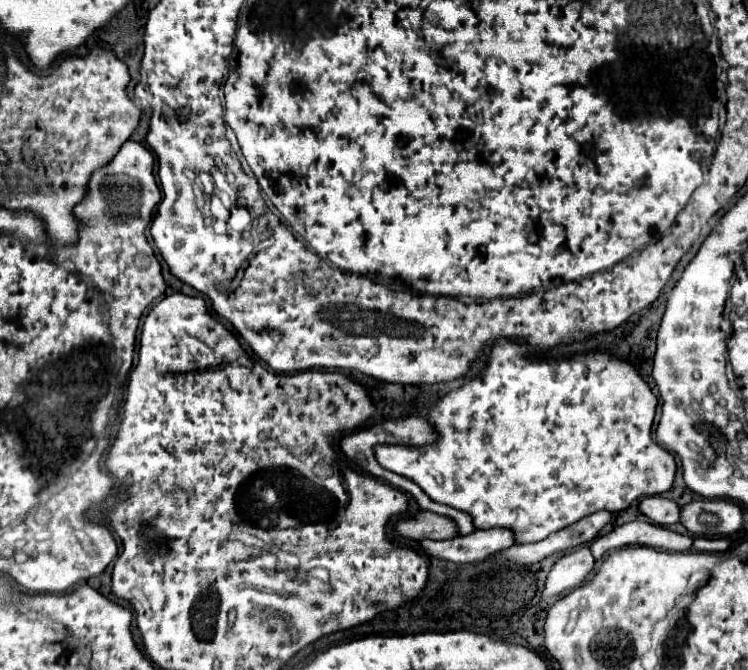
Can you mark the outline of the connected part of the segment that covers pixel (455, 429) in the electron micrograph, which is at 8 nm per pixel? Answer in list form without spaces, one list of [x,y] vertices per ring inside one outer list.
[[[502,339],[497,341],[496,345],[492,345],[486,367],[484,367],[484,371],[478,373],[478,377],[464,383],[460,389],[448,391],[448,395],[440,397],[438,403],[428,409],[426,419],[434,427],[434,431],[438,433],[436,443],[422,445],[422,447],[382,443],[382,445],[374,447],[374,455],[376,455],[378,463],[384,469],[394,471],[396,475],[412,479],[436,503],[442,503],[442,505],[448,505],[448,507],[454,507],[458,511],[468,513],[472,517],[472,523],[474,523],[476,529],[504,527],[504,529],[510,529],[514,533],[514,543],[516,545],[536,543],[536,541],[546,539],[550,533],[556,533],[556,531],[580,521],[586,515],[592,515],[597,511],[618,513],[618,511],[628,509],[628,505],[632,501],[640,499],[640,497],[660,495],[660,493],[666,493],[672,487],[672,481],[674,481],[674,475],[676,475],[676,461],[668,451],[664,451],[658,443],[654,443],[652,435],[650,435],[656,405],[658,405],[658,399],[650,391],[650,387],[642,379],[642,375],[626,359],[620,359],[620,357],[612,355],[610,351],[588,351],[588,353],[582,353],[582,355],[576,353],[572,357],[552,359],[540,354],[531,354],[530,356],[525,344],[512,339]]]

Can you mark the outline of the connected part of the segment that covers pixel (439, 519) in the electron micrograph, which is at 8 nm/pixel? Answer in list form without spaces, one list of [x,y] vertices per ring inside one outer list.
[[[420,511],[416,513],[414,517],[408,517],[408,519],[400,519],[396,525],[394,525],[394,531],[400,535],[400,537],[406,537],[406,539],[452,539],[456,537],[456,527],[454,527],[454,521],[442,517],[442,515],[434,515],[434,513],[426,513],[426,511]]]

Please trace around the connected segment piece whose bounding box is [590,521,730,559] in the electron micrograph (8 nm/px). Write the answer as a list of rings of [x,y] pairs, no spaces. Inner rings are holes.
[[[634,521],[634,523],[624,523],[610,531],[608,535],[598,537],[592,545],[590,551],[594,559],[600,559],[604,553],[628,545],[646,545],[654,549],[664,549],[664,551],[706,551],[706,553],[722,553],[730,547],[730,541],[726,537],[720,539],[706,539],[706,537],[688,537],[680,535],[644,521]]]

